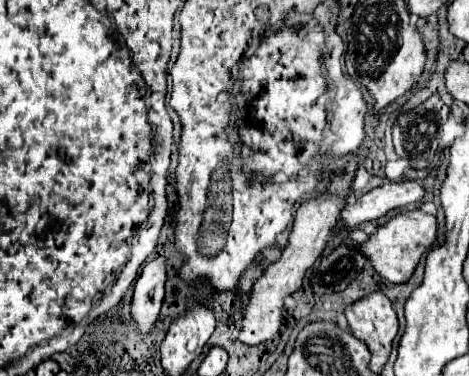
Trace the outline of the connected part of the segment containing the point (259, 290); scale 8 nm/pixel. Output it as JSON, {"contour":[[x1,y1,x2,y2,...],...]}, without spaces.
{"contour":[[353,156,347,164,347,174,343,178,333,178,331,180,331,190,329,190,327,196,321,196,317,200,311,200,309,204,299,206,299,210,295,214,295,224,293,224,287,248,283,250,281,258,275,264,271,264,263,272,263,276,253,284,249,306,243,310,243,324,241,324,241,334,239,334,241,342,245,342,249,346,261,344,265,340,271,340,279,332,279,326,281,326,281,320,283,320,285,298,301,288,305,272,313,266,317,256,325,250,325,246,331,238,331,228,339,220,339,214,345,206,345,198,349,194,351,182,353,182,353,172,355,172,357,162,359,162,359,158]]}

